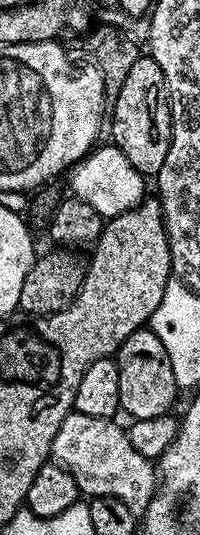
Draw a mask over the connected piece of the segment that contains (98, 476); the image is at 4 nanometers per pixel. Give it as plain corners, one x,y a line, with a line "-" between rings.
70,411
55,433
51,452
52,462
75,477
75,485
82,496
106,495
115,497
131,509
135,516
142,516
153,499
159,482
159,471
154,460
148,459
131,445
128,430
113,419
87,417
87,413

